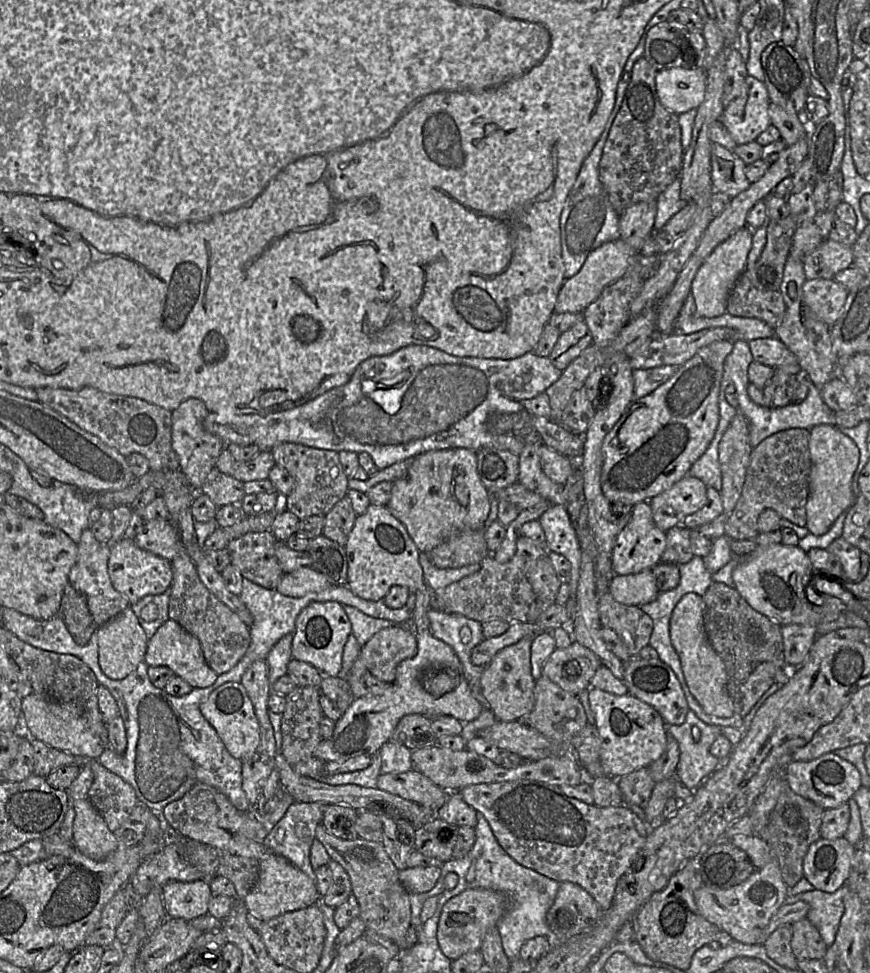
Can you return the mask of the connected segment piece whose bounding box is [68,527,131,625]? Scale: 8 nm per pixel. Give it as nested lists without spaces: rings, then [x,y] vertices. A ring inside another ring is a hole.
[[[88,527],[81,535],[78,543],[76,563],[68,577],[68,584],[85,595],[88,609],[98,625],[103,625],[131,606],[129,599],[118,592],[111,582],[108,574],[109,556],[109,546],[99,543]]]

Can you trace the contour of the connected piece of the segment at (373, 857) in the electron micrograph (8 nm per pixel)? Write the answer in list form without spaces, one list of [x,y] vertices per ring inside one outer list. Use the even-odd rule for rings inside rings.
[[[319,824],[315,839],[320,841],[330,856],[331,861],[339,863],[347,872],[354,895],[359,904],[359,918],[368,930],[393,941],[400,947],[411,926],[411,906],[409,891],[399,880],[399,872],[388,856],[382,842],[363,838],[343,839],[329,833]]]

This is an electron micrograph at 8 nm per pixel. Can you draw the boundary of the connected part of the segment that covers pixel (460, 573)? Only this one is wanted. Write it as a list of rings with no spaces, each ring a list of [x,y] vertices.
[[[420,552],[419,563],[423,570],[425,582],[432,591],[445,588],[480,569],[479,564],[467,565],[461,568],[437,568],[430,562],[425,552]]]

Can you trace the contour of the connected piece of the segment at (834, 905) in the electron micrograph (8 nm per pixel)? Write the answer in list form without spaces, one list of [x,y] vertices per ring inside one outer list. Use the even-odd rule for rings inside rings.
[[[844,885],[835,893],[813,890],[796,896],[788,896],[785,904],[802,901],[808,904],[807,919],[818,930],[821,938],[829,947],[833,944],[841,918],[844,913],[844,897],[850,891]]]

